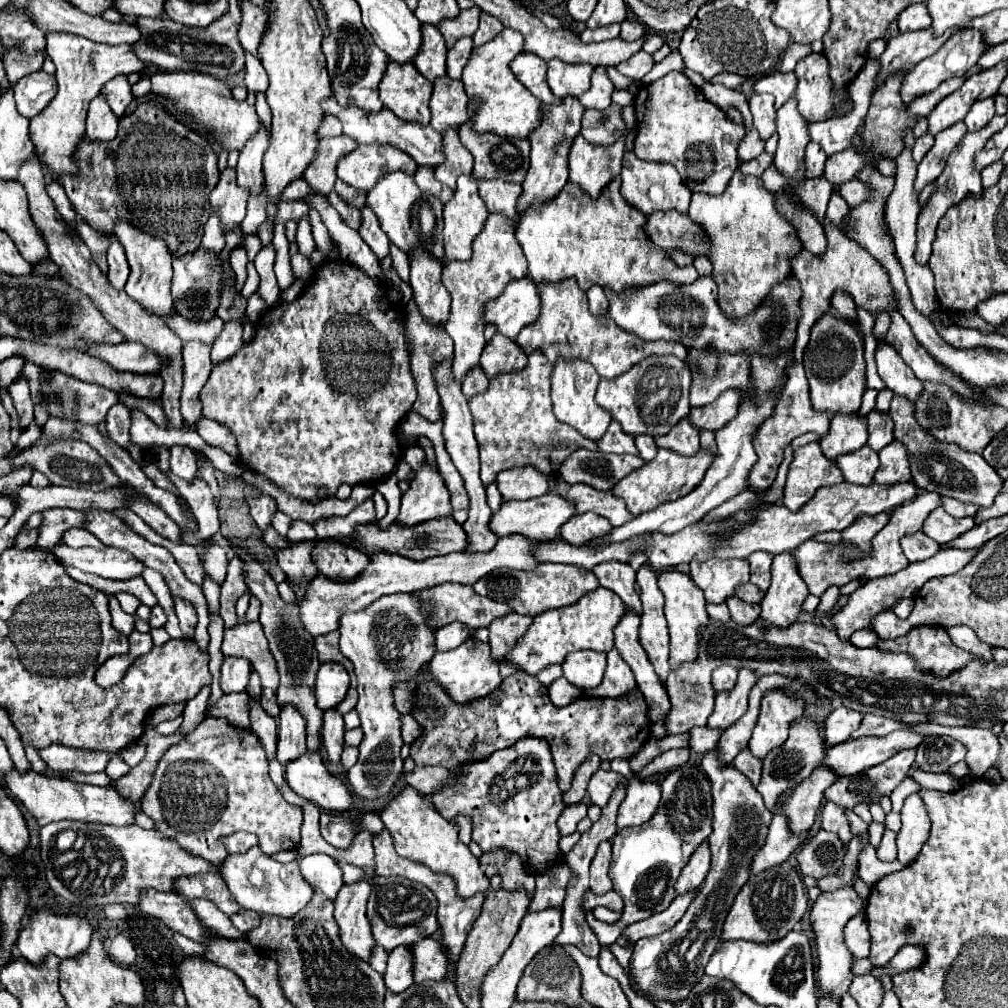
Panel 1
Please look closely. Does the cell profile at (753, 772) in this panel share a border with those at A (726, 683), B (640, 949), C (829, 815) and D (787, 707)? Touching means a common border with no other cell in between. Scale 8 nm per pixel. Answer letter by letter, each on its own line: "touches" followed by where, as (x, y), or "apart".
A: apart
B: touches (744, 775)
C: apart
D: touches (753, 754)

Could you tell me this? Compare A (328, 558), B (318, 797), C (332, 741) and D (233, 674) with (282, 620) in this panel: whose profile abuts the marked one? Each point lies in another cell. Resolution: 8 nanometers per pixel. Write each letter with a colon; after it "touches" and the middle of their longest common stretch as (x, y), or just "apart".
A: apart
B: touches (313, 751)
C: touches (320, 731)
D: apart

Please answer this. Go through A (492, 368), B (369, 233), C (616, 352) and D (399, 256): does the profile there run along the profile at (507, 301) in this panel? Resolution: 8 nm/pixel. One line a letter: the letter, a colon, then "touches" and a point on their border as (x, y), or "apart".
A: touches (506, 336)
B: apart
C: touches (539, 312)
D: apart

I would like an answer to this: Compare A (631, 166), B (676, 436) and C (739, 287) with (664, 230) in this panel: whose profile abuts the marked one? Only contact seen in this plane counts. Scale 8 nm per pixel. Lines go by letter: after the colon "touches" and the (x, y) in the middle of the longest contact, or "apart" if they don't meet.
A: touches (668, 210)
B: apart
C: touches (703, 230)

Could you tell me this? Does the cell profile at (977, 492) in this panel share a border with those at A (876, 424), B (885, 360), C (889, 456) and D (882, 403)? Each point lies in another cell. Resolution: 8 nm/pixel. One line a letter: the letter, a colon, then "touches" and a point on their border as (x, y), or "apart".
A: touches (893, 426)
B: touches (905, 398)
C: touches (906, 457)
D: touches (890, 403)

